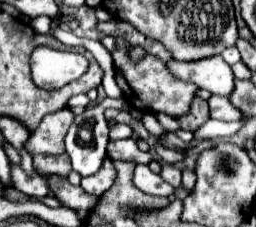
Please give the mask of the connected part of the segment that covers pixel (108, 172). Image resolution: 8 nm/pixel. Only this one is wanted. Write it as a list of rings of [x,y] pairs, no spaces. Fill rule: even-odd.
[[[109,158],[103,164],[105,166],[101,166],[97,174],[87,176],[87,178],[81,180],[81,188],[85,192],[89,192],[89,194],[103,194],[105,190],[109,190],[113,186],[113,182],[117,178],[117,170],[113,168],[113,162]]]

